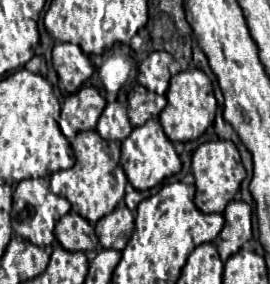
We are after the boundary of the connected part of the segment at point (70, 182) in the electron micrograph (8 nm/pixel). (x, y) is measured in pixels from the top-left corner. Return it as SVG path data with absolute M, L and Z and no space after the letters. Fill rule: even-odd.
M88 130L80 132L72 140L72 150L76 156L76 164L70 170L54 172L50 180L50 190L54 194L64 196L72 204L74 212L78 212L82 218L88 218L88 222L96 224L100 218L108 216L124 198L124 188L128 180L120 166L120 142L104 140L98 132Z

